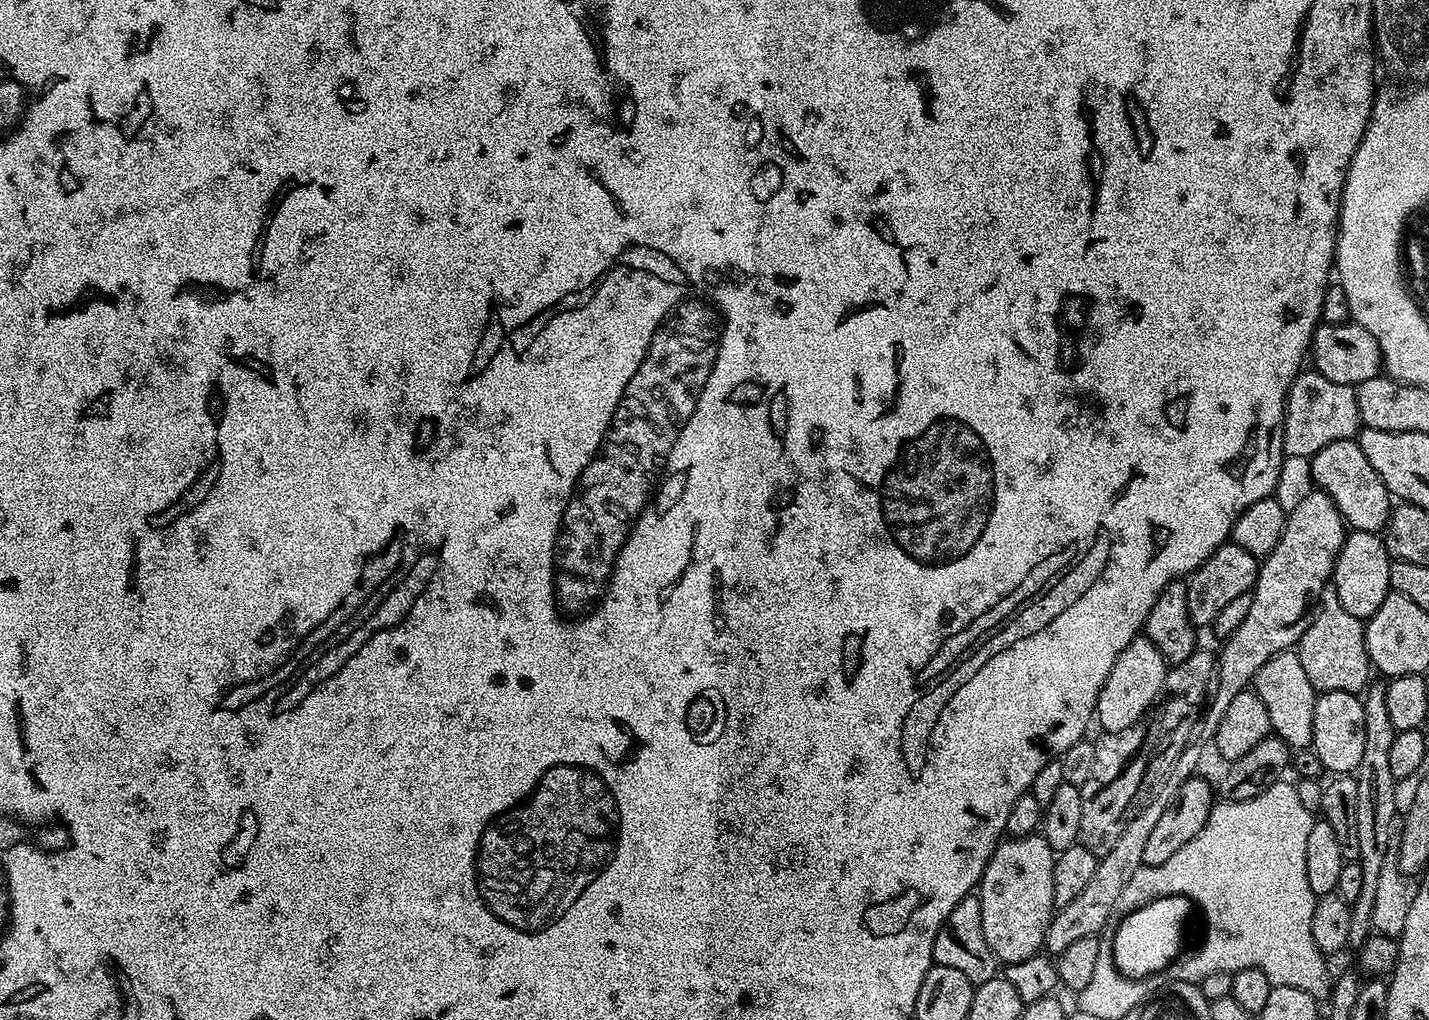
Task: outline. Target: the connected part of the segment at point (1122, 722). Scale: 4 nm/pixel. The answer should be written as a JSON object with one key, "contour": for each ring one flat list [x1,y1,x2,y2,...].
{"contour":[[1141,634,1118,654,1118,662,1110,670,1102,690,1098,694,1095,719,1100,720,1104,732,1121,732,1148,715,1150,709,1161,699,1164,691,1164,679,1168,673,1169,665,1158,650,1156,643]]}

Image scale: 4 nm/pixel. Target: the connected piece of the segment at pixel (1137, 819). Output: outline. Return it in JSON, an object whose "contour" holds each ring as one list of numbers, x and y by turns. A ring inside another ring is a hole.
{"contour":[[1190,742,1185,745,1183,751,1179,752,1176,759,1172,761,1172,767,1155,785,1147,802,1141,806,1139,812,1126,826,1126,830,1122,830,1122,834,1118,837,1118,842,1114,842,1110,854,1097,859,1094,874,1090,877,1090,882,1086,882,1085,888,1078,893,1078,898,1074,898,1074,902,1066,902,1066,906,1055,909,1044,939,1044,948,1049,953,1059,954,1062,950,1066,950,1066,946,1071,946,1073,942,1078,942,1081,938,1099,936,1101,930,1106,926,1106,918,1112,916,1114,902,1118,902,1122,889,1126,887,1126,882,1130,882,1130,877,1138,869,1144,867,1142,853,1150,838,1150,833,1154,830,1154,825,1162,819,1166,806,1170,806,1170,802,1176,797,1181,786,1188,781,1189,777,1195,775,1199,757,1199,743]]}

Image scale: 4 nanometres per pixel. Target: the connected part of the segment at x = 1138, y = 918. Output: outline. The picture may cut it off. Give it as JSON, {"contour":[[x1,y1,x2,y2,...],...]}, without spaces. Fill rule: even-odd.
{"contour":[[1184,895,1160,896,1144,908,1132,911,1116,927,1114,960,1122,975,1134,980,1157,975,1179,957,1184,922,1193,903]]}

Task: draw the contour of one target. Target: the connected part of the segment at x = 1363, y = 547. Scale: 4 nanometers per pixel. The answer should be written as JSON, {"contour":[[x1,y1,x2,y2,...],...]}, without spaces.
{"contour":[[1349,531,1342,542,1342,550,1332,571,1331,587,1336,589,1338,602,1354,618,1367,621,1386,602,1390,591,1390,566,1392,557,1384,545,1383,535,1374,532]]}

